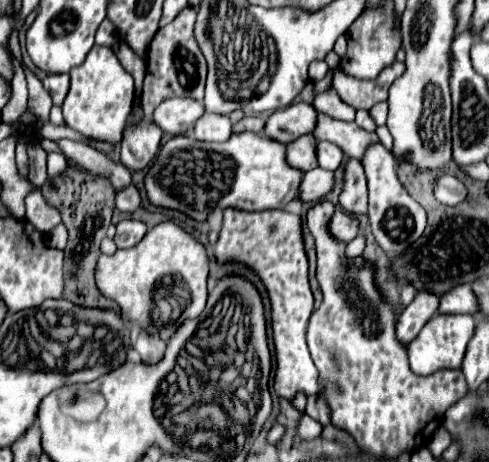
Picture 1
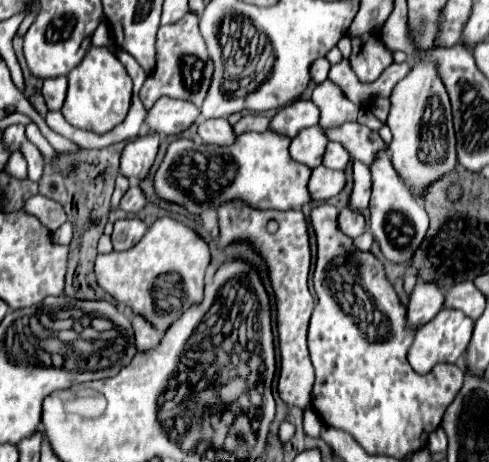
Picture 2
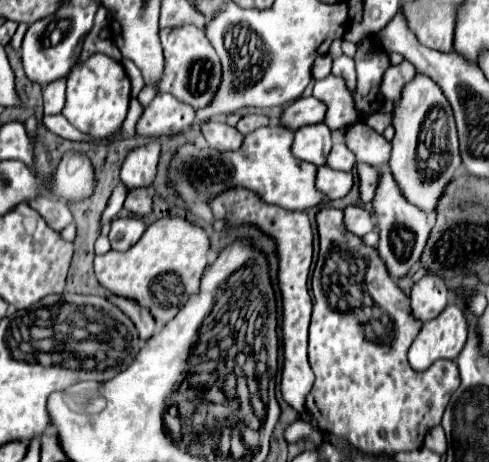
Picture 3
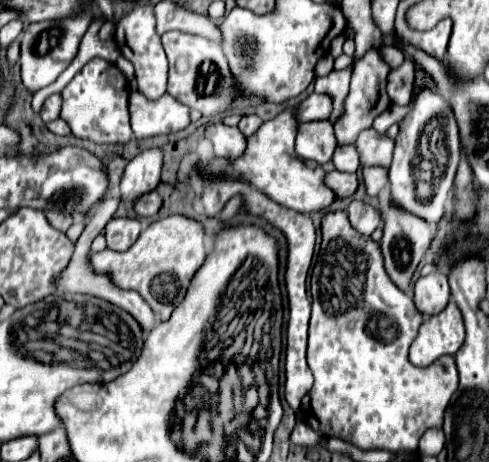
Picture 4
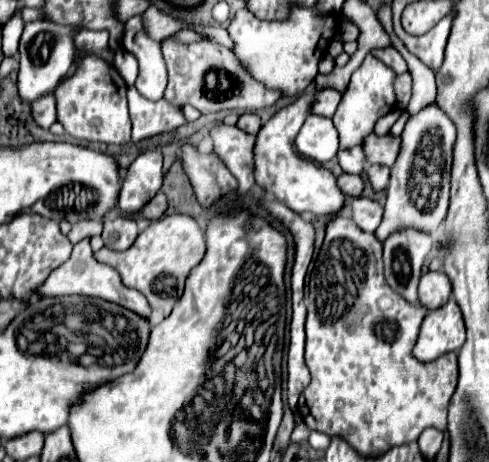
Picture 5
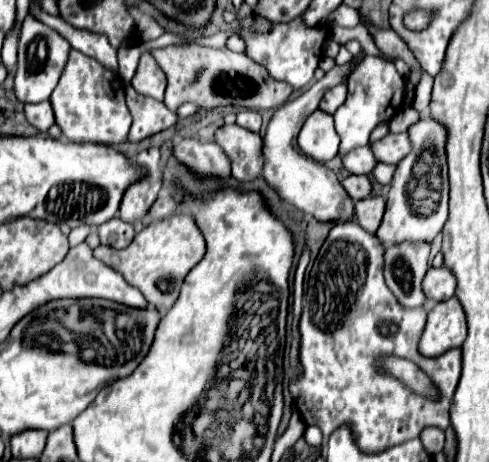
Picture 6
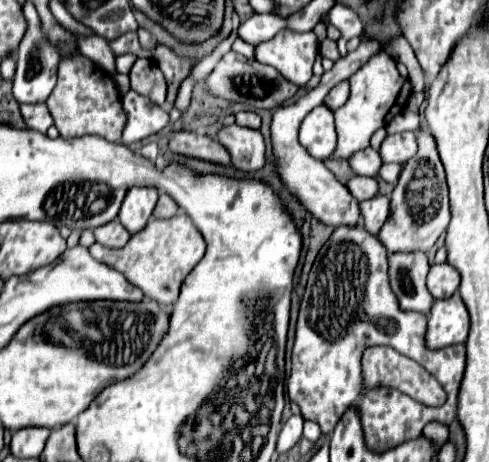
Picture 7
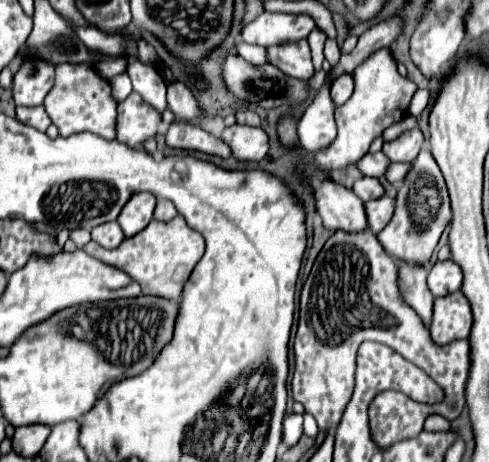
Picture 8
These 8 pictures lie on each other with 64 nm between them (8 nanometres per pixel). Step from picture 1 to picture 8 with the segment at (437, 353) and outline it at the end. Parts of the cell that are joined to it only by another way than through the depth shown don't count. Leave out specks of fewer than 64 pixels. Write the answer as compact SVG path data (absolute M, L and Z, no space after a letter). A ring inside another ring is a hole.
M460 290L444 298L436 298L434 316L430 322L430 336L434 344L444 346L454 340L468 338L470 326L472 326L470 304Z

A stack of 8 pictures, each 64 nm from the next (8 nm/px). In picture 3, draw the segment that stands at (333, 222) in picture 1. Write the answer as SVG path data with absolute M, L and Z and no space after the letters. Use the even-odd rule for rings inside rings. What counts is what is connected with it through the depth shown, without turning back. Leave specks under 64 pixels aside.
M360 206L344 208L344 224L346 224L346 230L356 236L364 236L366 232L370 232L374 228L372 216Z

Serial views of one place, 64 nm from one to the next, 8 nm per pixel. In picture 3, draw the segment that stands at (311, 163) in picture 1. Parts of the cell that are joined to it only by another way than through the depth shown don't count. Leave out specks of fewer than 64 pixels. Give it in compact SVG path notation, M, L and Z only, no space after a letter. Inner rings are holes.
M322 122L314 124L314 126L298 128L296 134L294 134L292 154L298 160L310 162L314 166L326 164L330 148L332 148L332 132Z

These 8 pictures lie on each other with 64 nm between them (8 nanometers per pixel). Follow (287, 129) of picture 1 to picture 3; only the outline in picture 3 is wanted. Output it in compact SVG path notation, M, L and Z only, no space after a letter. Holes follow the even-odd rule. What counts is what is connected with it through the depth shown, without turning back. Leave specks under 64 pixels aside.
M314 96L298 98L292 104L288 104L288 108L284 108L280 116L280 124L288 130L298 130L302 126L322 122L324 114L326 114L326 106Z

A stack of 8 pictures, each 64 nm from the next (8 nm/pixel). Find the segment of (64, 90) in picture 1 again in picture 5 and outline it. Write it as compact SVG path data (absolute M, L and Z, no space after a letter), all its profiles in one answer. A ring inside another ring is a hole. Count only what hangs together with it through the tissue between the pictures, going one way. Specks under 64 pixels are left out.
M54 94L36 100L32 104L32 114L34 114L36 124L40 124L42 128L48 130L56 122L56 98L54 98Z

